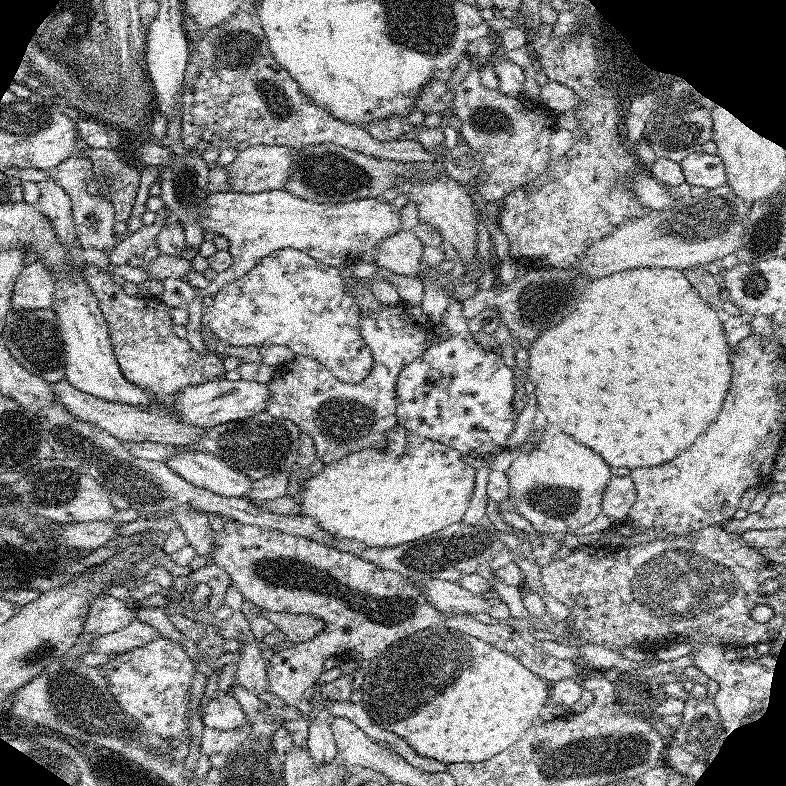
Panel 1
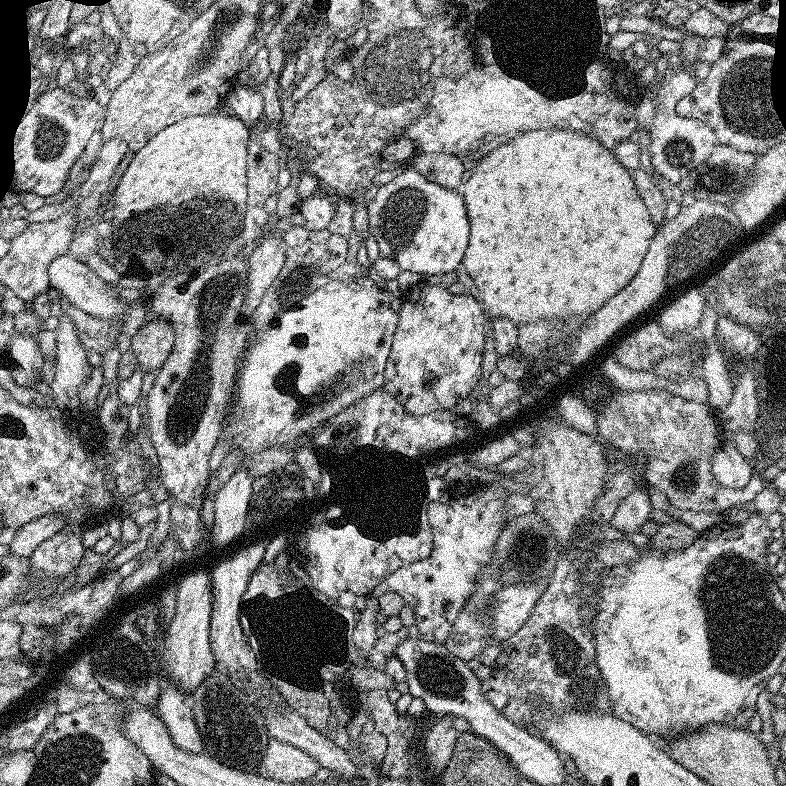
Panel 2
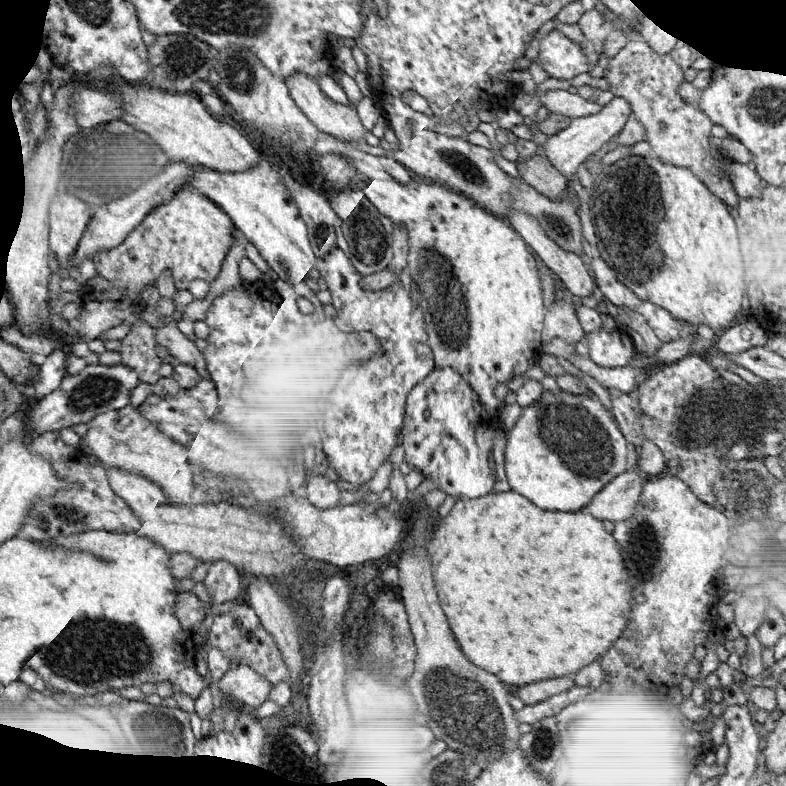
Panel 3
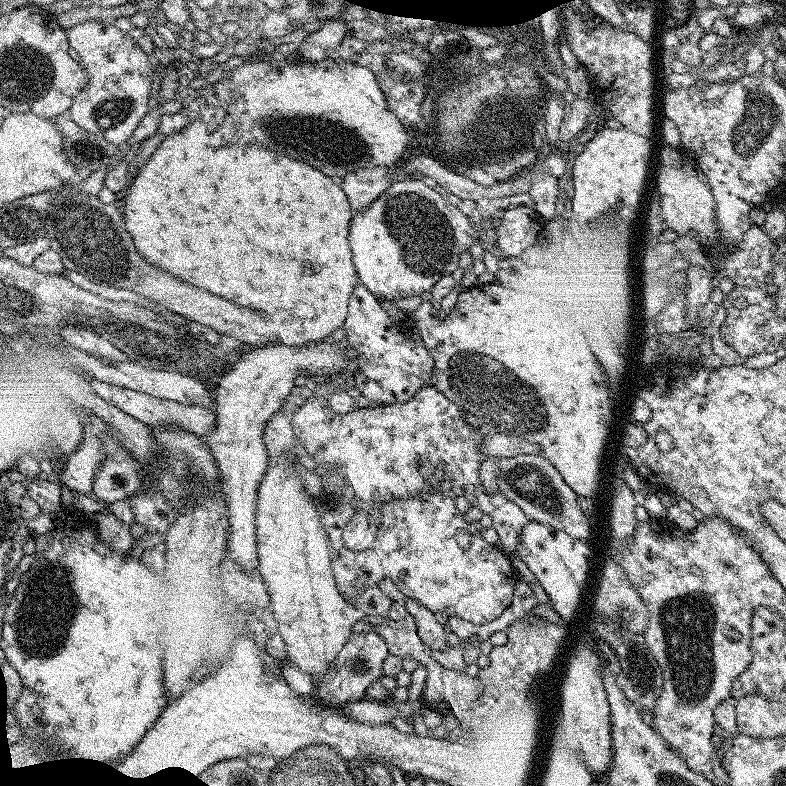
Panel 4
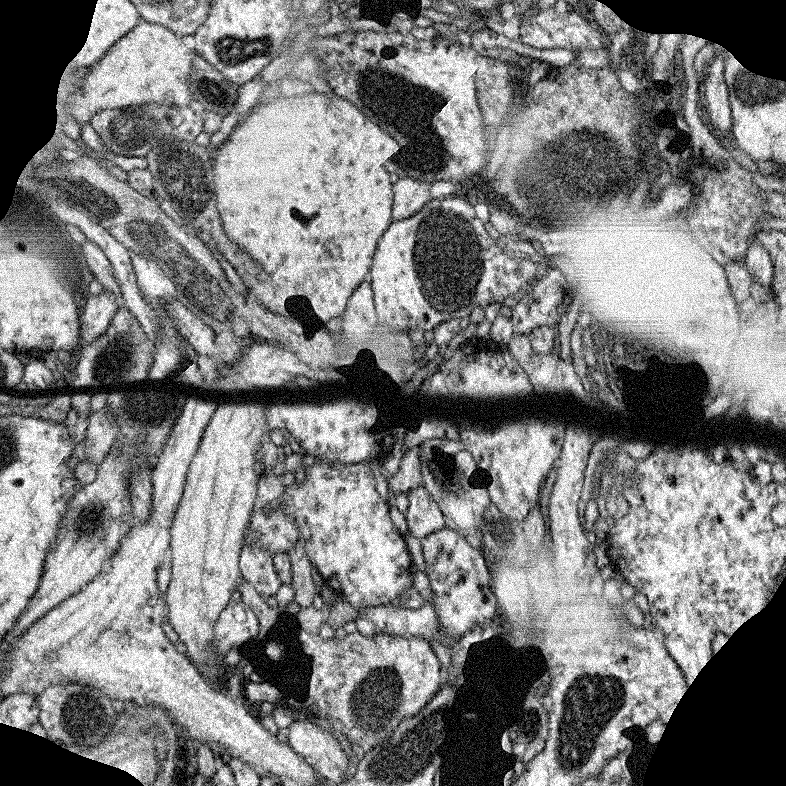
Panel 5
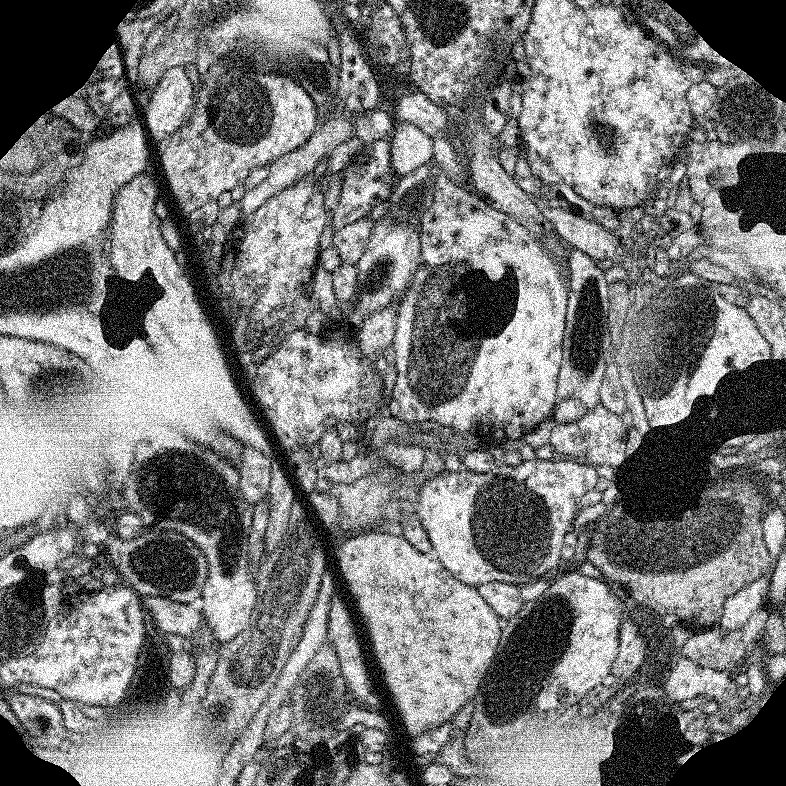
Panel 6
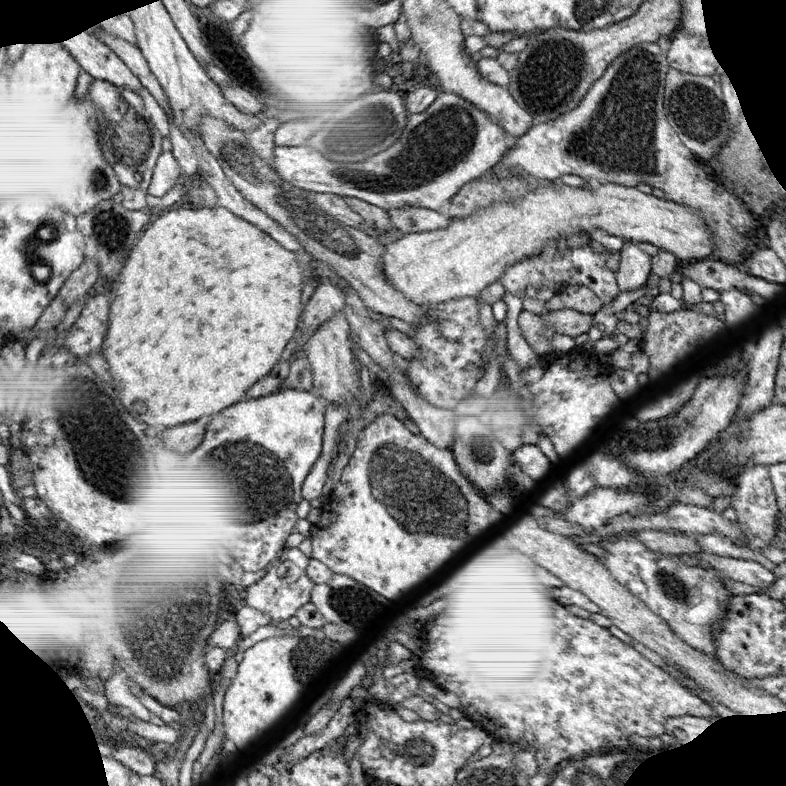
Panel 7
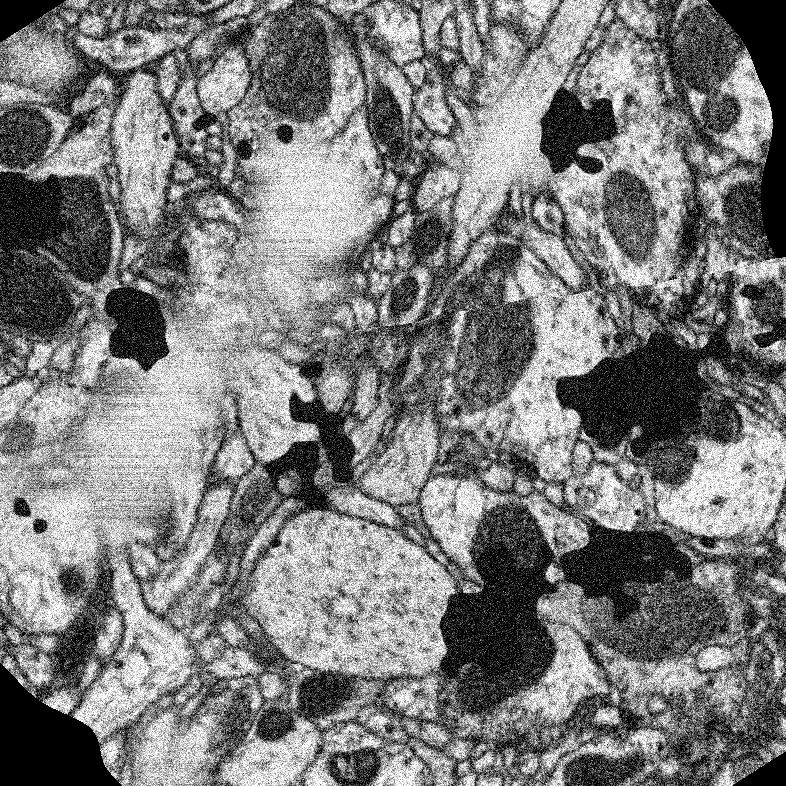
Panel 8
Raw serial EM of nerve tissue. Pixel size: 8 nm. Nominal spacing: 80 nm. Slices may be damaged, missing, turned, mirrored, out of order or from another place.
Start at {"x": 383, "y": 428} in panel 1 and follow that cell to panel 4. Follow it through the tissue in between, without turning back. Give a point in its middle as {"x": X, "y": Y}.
{"x": 386, "y": 453}

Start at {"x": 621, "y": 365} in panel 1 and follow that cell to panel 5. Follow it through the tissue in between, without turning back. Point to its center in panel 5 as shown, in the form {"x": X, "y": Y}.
{"x": 311, "y": 189}

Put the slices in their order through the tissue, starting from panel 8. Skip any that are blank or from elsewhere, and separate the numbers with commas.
8, 7, 6, 5, 4, 3, 2, 1

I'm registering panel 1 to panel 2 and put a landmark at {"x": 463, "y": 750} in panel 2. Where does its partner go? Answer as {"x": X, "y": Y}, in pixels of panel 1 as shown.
{"x": 136, "y": 126}

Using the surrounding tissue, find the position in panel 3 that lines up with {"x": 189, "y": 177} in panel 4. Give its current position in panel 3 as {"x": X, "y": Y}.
{"x": 544, "y": 636}

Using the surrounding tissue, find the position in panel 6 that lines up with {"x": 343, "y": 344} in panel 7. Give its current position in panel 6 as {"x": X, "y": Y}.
{"x": 363, "y": 480}

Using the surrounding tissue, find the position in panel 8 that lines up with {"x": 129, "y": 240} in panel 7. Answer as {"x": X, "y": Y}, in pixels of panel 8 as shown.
{"x": 319, "y": 680}

